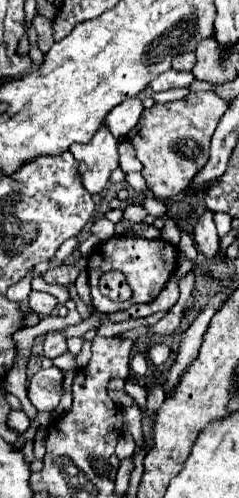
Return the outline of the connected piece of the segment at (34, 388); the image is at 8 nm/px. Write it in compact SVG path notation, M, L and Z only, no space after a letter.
M55 366L47 370L41 368L29 380L29 388L27 388L27 396L31 404L37 410L47 410L47 412L53 412L57 408L61 392L63 392L63 372Z

